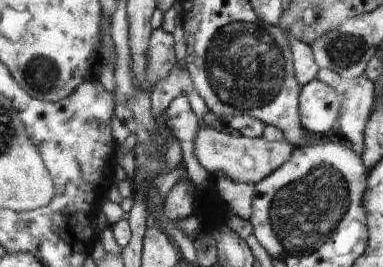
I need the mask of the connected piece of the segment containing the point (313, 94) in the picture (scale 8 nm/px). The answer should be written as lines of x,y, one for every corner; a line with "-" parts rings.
314,78
299,94
299,119
307,131
322,135
334,129
341,109
341,90

